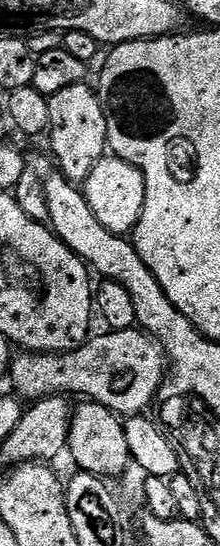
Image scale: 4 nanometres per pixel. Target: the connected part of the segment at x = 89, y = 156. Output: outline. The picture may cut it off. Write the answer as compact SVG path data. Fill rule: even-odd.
M90 83L68 86L66 90L57 90L49 98L49 137L51 152L55 155L58 171L72 182L82 182L89 178L93 166L108 155L107 115L99 101L99 93Z

